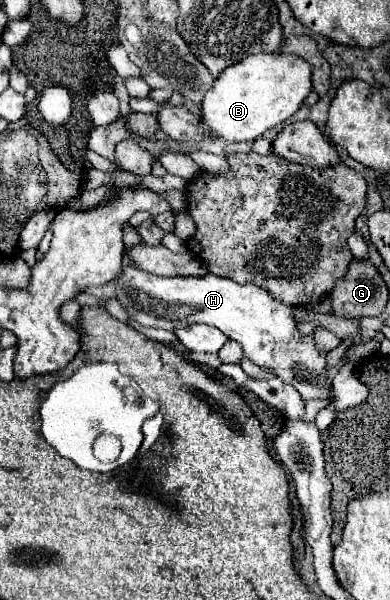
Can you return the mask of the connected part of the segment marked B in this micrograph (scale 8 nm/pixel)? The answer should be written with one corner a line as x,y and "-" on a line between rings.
258,52
226,68
206,92
202,102
202,120
212,136
248,142
260,138
272,126
298,112
312,92
312,66
294,54

